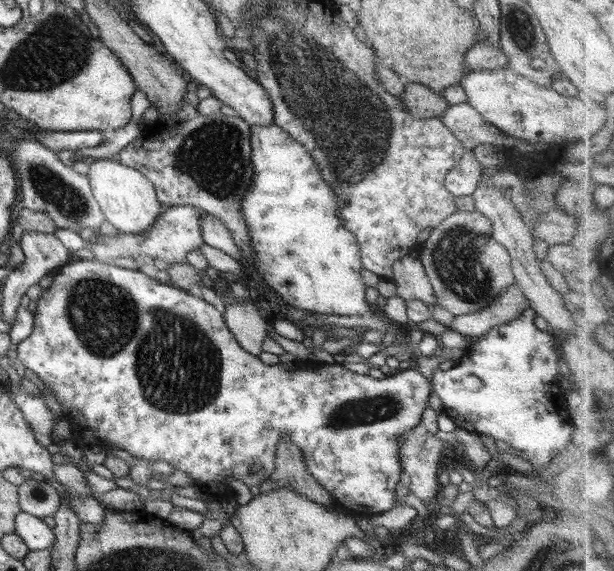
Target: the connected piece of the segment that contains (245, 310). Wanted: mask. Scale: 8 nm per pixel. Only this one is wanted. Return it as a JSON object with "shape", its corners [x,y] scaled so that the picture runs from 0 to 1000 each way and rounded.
{"shape":[[[401,520],[388,522],[381,534],[371,534],[363,548],[365,562],[394,611],[414,623],[427,618],[427,601],[436,590],[433,562],[422,548],[419,529]]]}

